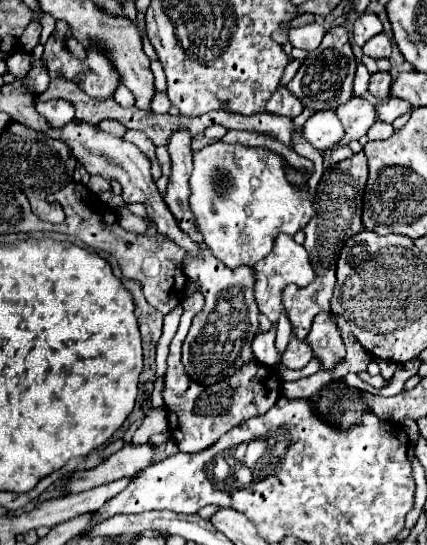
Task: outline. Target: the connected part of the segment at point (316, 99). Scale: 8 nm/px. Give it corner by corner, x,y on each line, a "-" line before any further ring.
333,26
325,34
321,46
307,54
299,72
287,84
287,88
303,102
303,106
311,110
331,110
351,98
353,76
355,76
355,56
349,44
349,32
345,26

